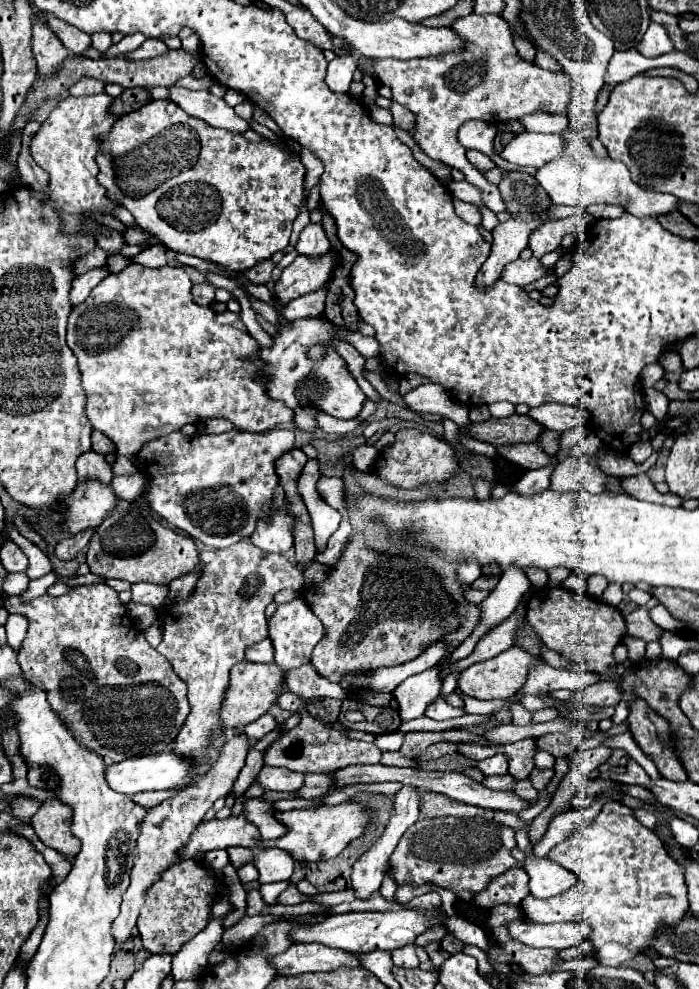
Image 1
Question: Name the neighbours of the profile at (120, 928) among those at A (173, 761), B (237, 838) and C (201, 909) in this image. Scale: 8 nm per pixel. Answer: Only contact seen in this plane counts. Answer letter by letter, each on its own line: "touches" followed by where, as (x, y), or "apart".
A: touches (189, 785)
B: touches (187, 840)
C: touches (152, 886)

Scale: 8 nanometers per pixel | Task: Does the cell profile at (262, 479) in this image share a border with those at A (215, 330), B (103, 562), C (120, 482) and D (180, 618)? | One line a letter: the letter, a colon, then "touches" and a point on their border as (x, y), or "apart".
A: touches (155, 439)
B: touches (181, 532)
C: touches (146, 477)
D: touches (232, 544)

